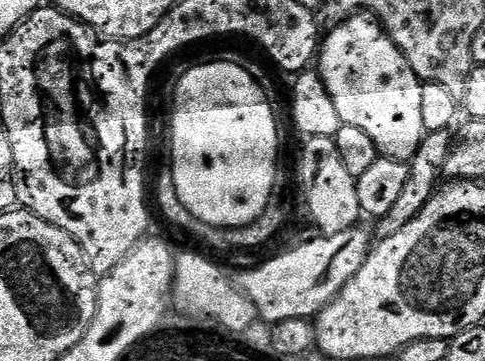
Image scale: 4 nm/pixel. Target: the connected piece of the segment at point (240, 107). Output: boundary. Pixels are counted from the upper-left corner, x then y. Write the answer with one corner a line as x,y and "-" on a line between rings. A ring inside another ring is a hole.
210,61
207,65
198,65
190,69
178,81
178,90
174,93
174,118
170,121
170,157
174,171
174,186
184,203
184,207
196,219
218,229
238,229
242,225
250,225
266,210
270,196
276,191
274,172
278,165
278,121
274,118
274,109
266,102
266,93
258,86
258,81
242,65
233,65
230,61

